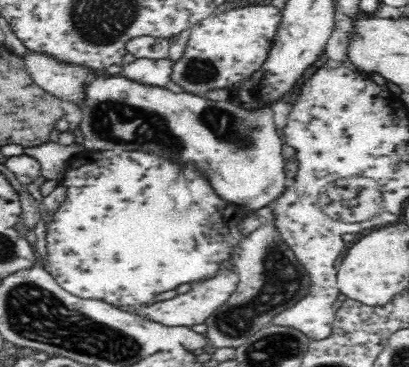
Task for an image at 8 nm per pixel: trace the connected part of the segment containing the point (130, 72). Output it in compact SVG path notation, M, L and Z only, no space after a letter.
M169 57L158 58L138 58L132 63L125 64L121 74L124 78L145 84L146 86L166 86L170 82L174 62Z

